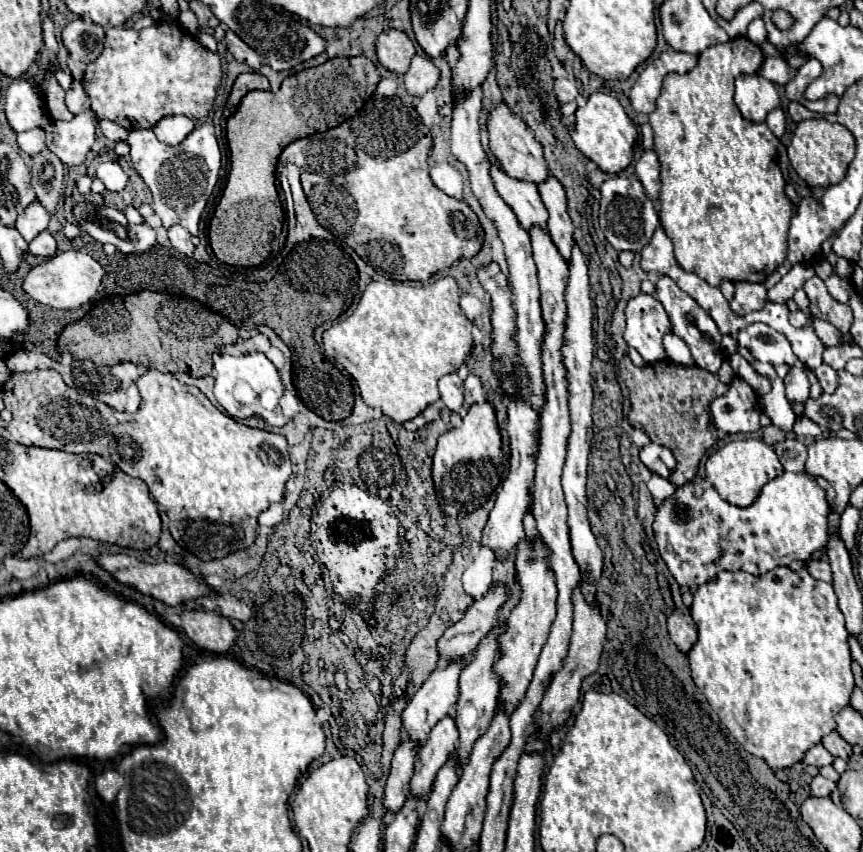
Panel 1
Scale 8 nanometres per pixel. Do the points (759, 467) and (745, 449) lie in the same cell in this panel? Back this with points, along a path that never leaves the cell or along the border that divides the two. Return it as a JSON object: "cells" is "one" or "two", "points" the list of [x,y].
{"cells":"one","points":[[752,458]]}

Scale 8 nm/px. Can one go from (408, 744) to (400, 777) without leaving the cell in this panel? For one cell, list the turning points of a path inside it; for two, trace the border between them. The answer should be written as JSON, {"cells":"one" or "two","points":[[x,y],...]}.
{"cells":"one","points":[[405,761]]}

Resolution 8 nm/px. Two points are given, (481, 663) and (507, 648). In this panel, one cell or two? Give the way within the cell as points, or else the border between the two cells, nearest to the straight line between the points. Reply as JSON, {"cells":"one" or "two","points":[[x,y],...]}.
{"cells":"two","points":[[499,707],[499,682],[496,673],[493,671],[493,665],[496,663],[498,657],[497,635],[501,633],[501,631],[505,628],[504,619]]}

